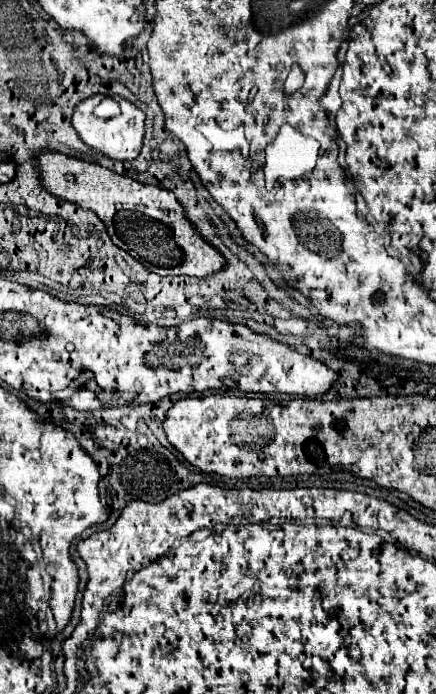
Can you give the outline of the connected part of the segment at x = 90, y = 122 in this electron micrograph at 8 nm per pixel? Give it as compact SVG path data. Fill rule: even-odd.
M102 94L98 96L92 96L84 102L80 102L80 106L76 106L74 110L74 116L72 116L72 124L76 126L76 132L80 134L80 138L84 140L84 144L88 144L90 148L106 154L108 158L114 158L114 160L134 160L140 150L142 150L142 140L144 140L144 112L140 108L136 108L132 102L124 100L124 98L116 98L120 108L122 108L122 114L110 118L110 120L102 120L102 118L96 118L94 116L94 106L98 106L100 102L104 100Z

